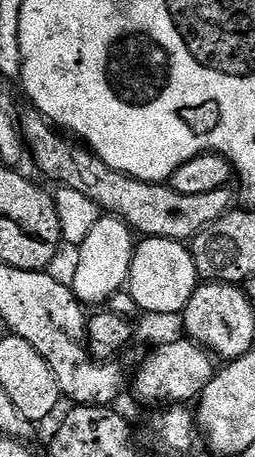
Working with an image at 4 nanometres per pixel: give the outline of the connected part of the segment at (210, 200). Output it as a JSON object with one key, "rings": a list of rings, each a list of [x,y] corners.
{"rings":[[[30,109],[26,116],[21,116],[20,126],[22,128],[22,137],[26,140],[26,150],[29,158],[34,159],[34,163],[54,182],[58,187],[67,187],[76,189],[76,193],[84,193],[103,212],[110,215],[119,215],[128,226],[134,231],[139,231],[139,236],[151,239],[152,237],[164,237],[165,239],[177,239],[179,241],[191,241],[212,221],[224,217],[226,212],[231,210],[230,187],[221,187],[212,189],[212,193],[196,193],[191,197],[188,193],[176,193],[174,188],[161,183],[145,183],[139,179],[132,178],[131,175],[120,173],[116,169],[109,167],[100,156],[95,155],[89,147],[81,142],[73,141],[69,143],[65,139],[67,136],[55,124],[51,123],[46,116],[40,114],[37,109]]]}

